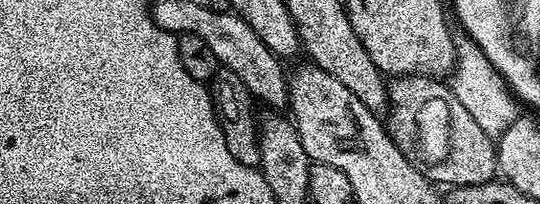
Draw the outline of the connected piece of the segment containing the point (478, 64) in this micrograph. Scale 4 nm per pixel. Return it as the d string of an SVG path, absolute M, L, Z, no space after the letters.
M454 32L453 45L457 48L457 59L451 70L451 88L455 99L459 99L459 103L471 111L471 119L475 119L475 123L479 123L489 137L500 138L501 133L507 131L507 127L511 127L519 115L517 97L507 88L500 71L488 61L484 51L466 32Z

